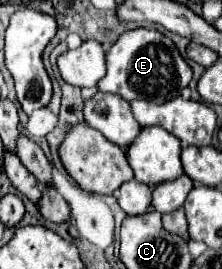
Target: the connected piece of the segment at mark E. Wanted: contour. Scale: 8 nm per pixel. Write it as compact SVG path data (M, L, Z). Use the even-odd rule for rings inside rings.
M146 27L124 31L116 39L116 43L106 51L106 69L106 75L98 83L98 91L118 93L124 101L146 99L158 105L178 97L192 79L192 69L178 53L176 45L166 35Z

